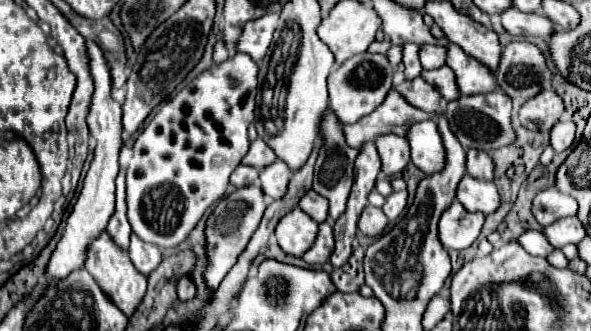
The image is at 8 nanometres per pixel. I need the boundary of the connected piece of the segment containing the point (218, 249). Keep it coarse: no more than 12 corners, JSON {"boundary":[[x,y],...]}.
{"boundary":[[260,186],[224,196],[206,222],[216,290],[266,210]]}

